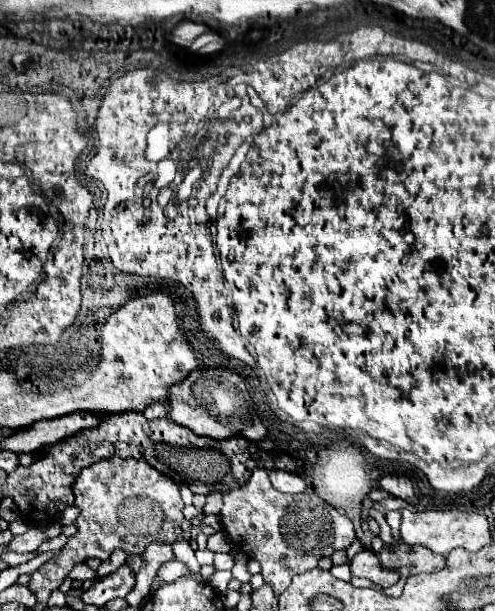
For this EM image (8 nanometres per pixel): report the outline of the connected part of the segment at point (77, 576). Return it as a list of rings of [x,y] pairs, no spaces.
[[[77,563],[73,567],[73,573],[69,573],[69,577],[75,581],[91,581],[97,577],[97,573],[93,569],[89,569],[85,563]]]

